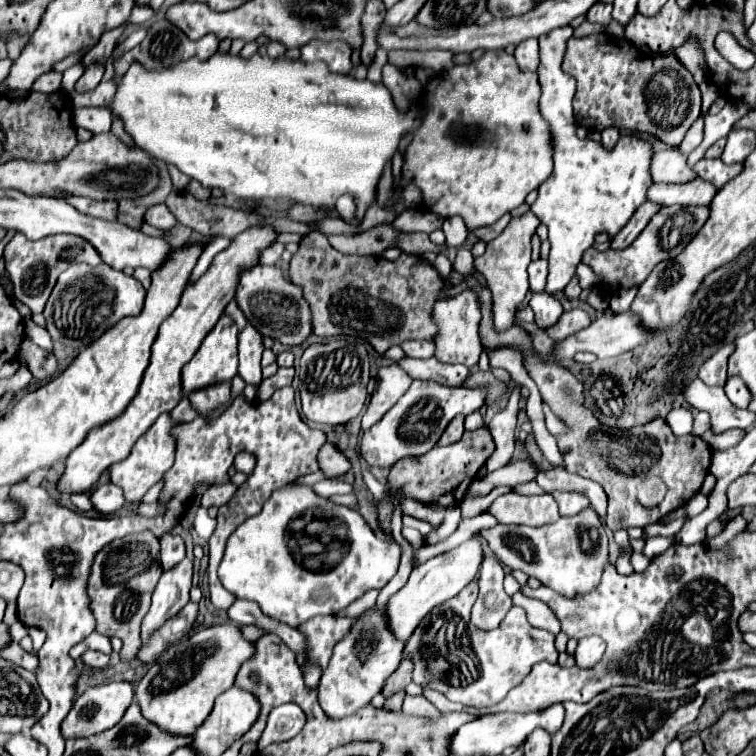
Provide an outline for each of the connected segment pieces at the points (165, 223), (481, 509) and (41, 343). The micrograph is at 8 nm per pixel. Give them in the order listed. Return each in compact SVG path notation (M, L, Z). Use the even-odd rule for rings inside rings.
M161 203L161 205L153 205L145 213L145 223L159 227L159 229L171 229L173 225L177 225L177 217L173 217L173 213L169 211L165 203Z
M489 496L465 499L460 505L462 518L473 518L484 513L492 503L489 500Z
M32 320L25 325L25 336L29 337L36 345L49 351L53 350L53 342L45 328L36 325Z

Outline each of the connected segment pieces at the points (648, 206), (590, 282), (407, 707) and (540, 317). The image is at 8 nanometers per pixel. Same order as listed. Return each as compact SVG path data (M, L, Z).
M643 203L637 211L635 211L635 215L629 219L629 223L613 237L613 241L611 241L611 247L613 249L623 249L623 247L627 247L645 227L647 227L647 223L649 223L649 219L655 215L655 211L659 211L661 207L659 207L659 203Z
M579 263L579 267L577 267L577 279L579 279L581 289L589 289L589 287L599 283L599 279L593 275L593 271L585 263Z
M405 695L403 713L407 713L407 715L419 715L419 717L425 717L425 719L443 719L443 713L431 701L427 701L425 697Z
M545 291L541 293L531 293L529 307L535 311L535 323L545 329L549 325L555 325L563 313L563 305L555 295L547 295Z

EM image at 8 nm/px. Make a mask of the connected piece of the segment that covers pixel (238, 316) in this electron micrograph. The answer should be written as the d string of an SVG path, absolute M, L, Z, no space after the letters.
M231 301L231 303L225 307L225 315L229 315L229 317L237 323L239 331L245 327L245 315L241 313L241 309L237 307L237 303L235 303L235 301Z

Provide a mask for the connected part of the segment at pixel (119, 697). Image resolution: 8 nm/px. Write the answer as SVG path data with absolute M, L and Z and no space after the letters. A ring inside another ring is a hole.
M121 681L121 683L105 683L105 685L97 685L87 689L83 695L79 695L77 703L73 703L67 719L61 723L61 731L65 739L75 739L75 737L87 737L87 735L95 735L99 731L105 731L109 727L113 727L121 717L123 711L131 705L133 699L133 683Z

